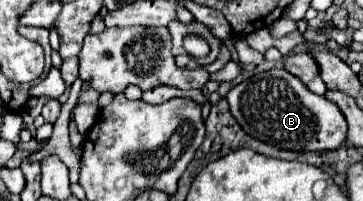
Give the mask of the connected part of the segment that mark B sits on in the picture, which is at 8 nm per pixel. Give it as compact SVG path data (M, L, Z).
M271 69L263 73L263 79L243 81L233 87L225 99L231 115L247 135L279 149L331 151L345 143L347 121L341 109L325 97L311 93L285 69Z

